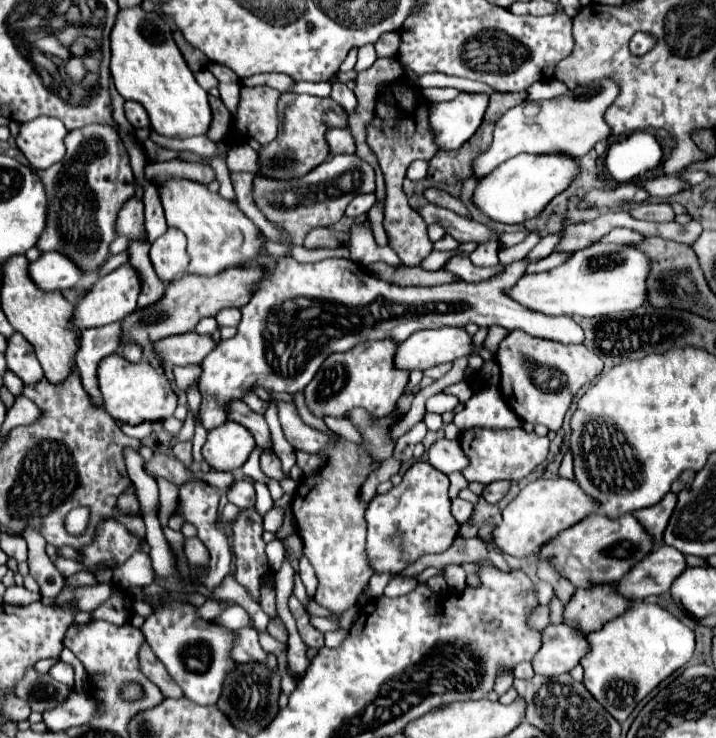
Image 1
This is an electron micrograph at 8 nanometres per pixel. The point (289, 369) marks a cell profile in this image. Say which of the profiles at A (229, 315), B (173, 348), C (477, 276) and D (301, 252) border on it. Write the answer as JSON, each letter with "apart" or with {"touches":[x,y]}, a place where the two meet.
{"A":{"touches":[240,319]},"B":{"touches":[209,352]},"C":{"touches":[484,280]},"D":{"touches":[317,260]}}

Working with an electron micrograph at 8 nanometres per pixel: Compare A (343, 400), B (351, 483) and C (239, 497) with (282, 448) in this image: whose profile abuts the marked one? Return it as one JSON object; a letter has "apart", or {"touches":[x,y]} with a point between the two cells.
{"A":"apart","B":{"touches":[282,428]},"C":"apart"}

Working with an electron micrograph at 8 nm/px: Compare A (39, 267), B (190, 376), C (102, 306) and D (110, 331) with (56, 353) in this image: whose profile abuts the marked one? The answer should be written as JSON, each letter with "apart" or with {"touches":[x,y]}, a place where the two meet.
{"A":{"touches":[36,284]},"B":"apart","C":{"touches":[72,321]},"D":{"touches":[78,351]}}

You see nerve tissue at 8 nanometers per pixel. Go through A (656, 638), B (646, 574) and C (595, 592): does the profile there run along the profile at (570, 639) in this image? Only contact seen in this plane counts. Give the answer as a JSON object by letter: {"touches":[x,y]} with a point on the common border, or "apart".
{"A":{"touches":[589,648]},"B":"apart","C":{"touches":[574,627]}}

